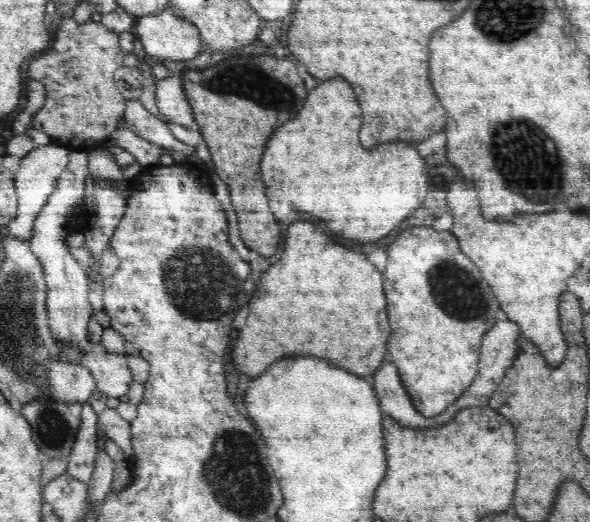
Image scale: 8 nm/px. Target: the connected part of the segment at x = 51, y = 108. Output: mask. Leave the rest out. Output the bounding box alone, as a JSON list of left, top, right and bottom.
[29,17,128,153]

